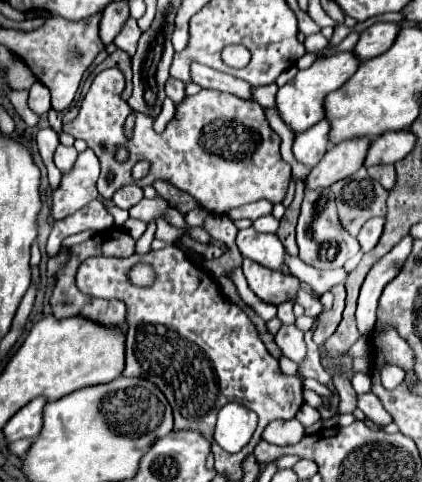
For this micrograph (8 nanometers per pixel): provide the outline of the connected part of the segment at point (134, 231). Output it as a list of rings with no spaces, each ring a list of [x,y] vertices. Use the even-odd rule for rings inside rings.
[[[131,217],[125,221],[125,231],[127,231],[127,233],[131,233],[135,239],[139,239],[139,237],[143,235],[143,231],[145,231],[145,229],[147,229],[147,223],[145,223],[145,221],[131,219]]]

